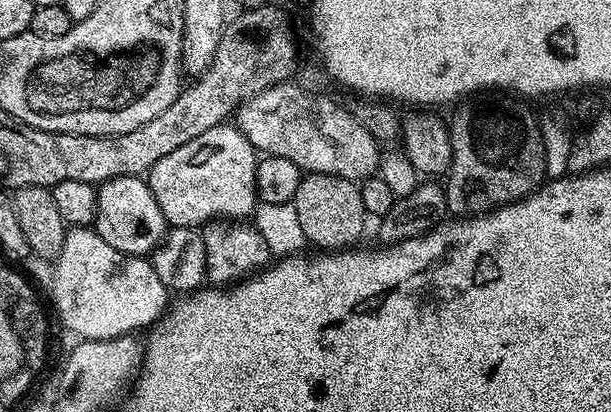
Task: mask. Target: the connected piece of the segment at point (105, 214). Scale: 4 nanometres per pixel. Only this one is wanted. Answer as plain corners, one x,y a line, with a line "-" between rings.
121,176
97,185
98,202
93,229
116,250
129,256
146,256
161,244
168,225
149,183
140,176

